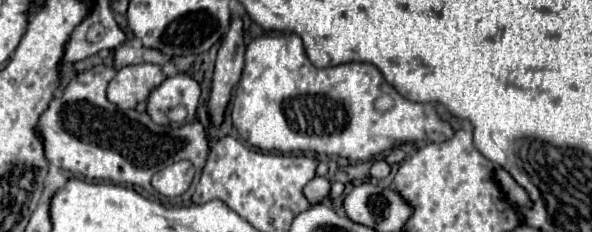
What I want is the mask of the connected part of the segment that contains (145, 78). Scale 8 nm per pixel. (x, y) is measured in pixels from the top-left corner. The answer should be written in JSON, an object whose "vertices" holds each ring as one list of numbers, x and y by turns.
{"vertices":[[156,64,124,66,108,84,108,100,118,108,136,108,162,80,162,68]]}

